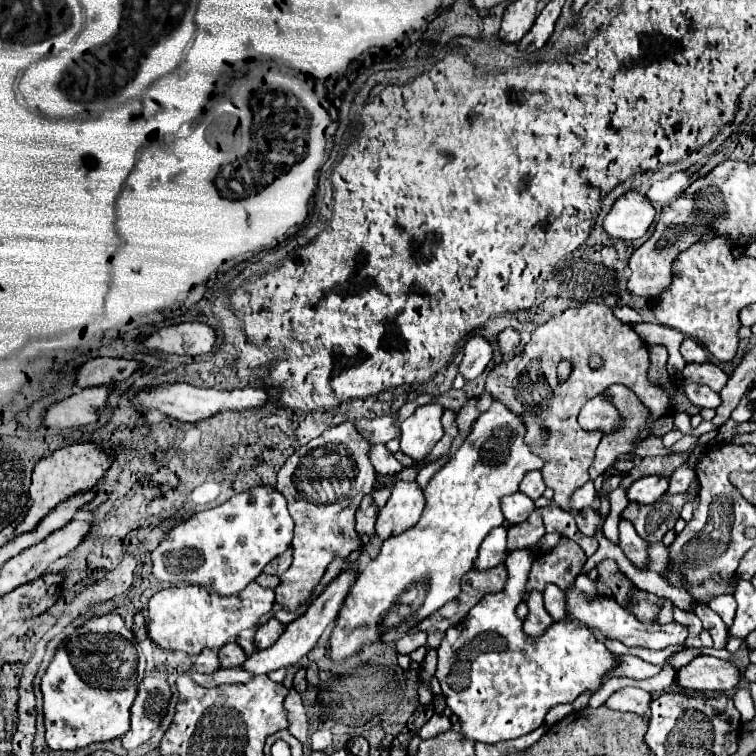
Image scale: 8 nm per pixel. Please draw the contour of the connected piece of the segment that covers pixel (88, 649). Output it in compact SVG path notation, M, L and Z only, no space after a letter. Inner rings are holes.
M117 614L91 618L81 628L77 628L71 634L71 638L67 638L59 646L53 662L49 664L41 680L41 692L45 700L47 746L55 752L75 752L95 742L109 742L109 740L121 738L129 730L129 708L135 700L135 694L141 682L137 672L139 658L143 658L143 654L137 650L135 636L125 626L123 618Z

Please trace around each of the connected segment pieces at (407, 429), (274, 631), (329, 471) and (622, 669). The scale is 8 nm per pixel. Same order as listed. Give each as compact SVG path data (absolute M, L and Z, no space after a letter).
M439 402L419 406L407 420L401 422L401 450L415 462L423 460L441 440L441 416L445 408Z
M271 618L267 624L259 626L257 636L255 636L255 644L257 644L257 648L259 648L259 650L263 650L263 648L273 646L273 644L275 644L275 640L283 634L283 630L285 630L285 626L283 626L281 622L277 622L275 618Z
M355 420L327 428L321 436L295 450L277 472L277 490L287 498L289 514L295 522L293 564L275 588L277 602L297 610L323 578L333 558L345 558L361 540L355 534L355 512L365 494L373 490L377 472L369 460L371 442L361 436Z
M621 656L619 660L621 660L621 664L617 666L617 670L607 674L605 678L611 678L611 676L631 676L633 679L642 680L655 676L659 672L659 668L663 668L663 666L655 666L655 664L643 662L637 656Z

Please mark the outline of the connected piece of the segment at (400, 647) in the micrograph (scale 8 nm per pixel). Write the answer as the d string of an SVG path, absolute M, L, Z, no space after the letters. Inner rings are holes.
M415 632L415 634L405 634L399 642L397 642L397 652L399 654L411 654L413 650L427 646L427 634L423 632Z

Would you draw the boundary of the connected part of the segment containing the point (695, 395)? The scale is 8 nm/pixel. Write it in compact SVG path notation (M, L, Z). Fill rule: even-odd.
M689 384L687 388L687 398L695 404L695 406L701 406L701 408L717 408L721 404L721 398L717 392L713 392L711 388L707 386L701 386L701 384Z

